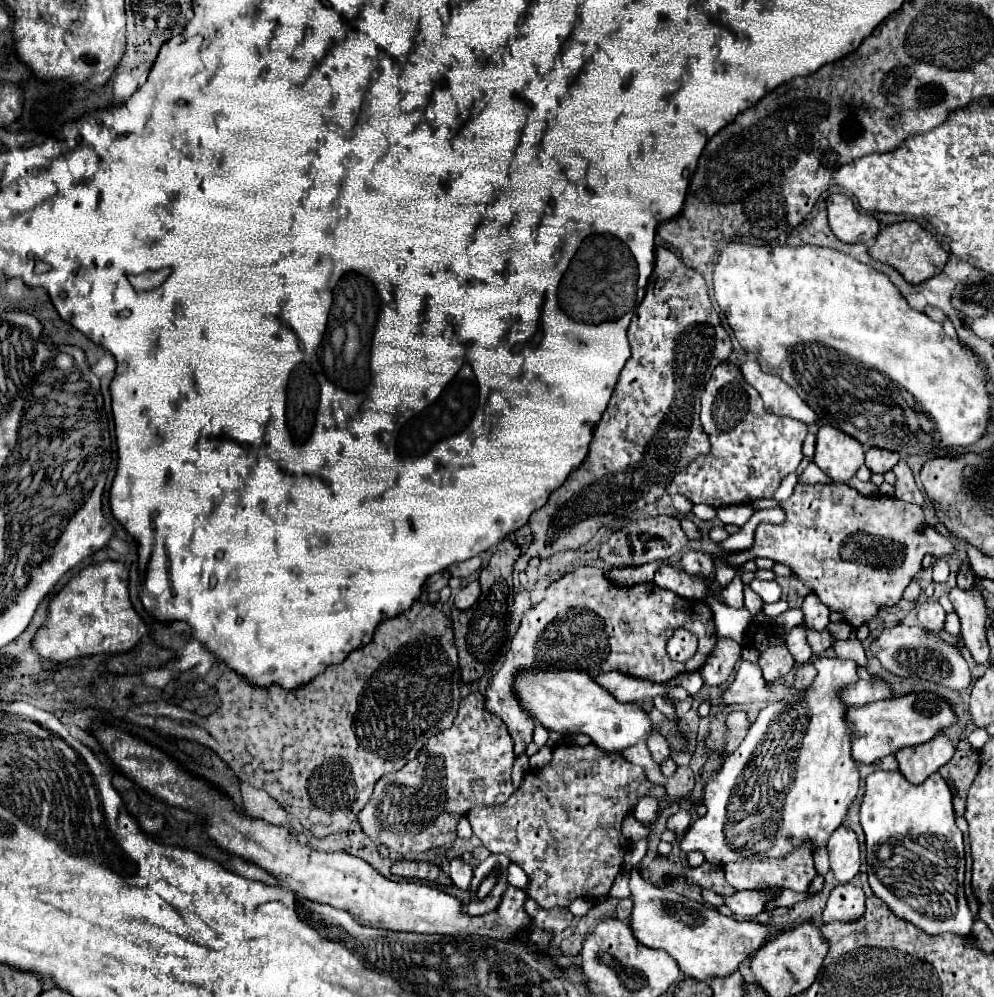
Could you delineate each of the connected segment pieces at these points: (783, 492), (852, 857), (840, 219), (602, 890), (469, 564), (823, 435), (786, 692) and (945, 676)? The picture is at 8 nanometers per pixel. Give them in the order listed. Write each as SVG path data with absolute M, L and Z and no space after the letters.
M796 473L786 475L786 477L782 479L782 483L780 483L778 491L774 493L774 499L776 499L776 501L784 501L784 499L788 499L788 497L792 495L792 491L794 491L794 485L796 485L796 483L798 483L798 475L796 475Z
M840 825L832 833L826 847L830 853L830 869L832 869L834 877L840 883L850 881L860 869L860 845L858 845L856 833L852 829Z
M834 193L826 201L828 221L834 235L844 243L870 243L880 233L880 221L860 211L854 201L842 193Z
M570 743L554 747L552 761L542 769L530 771L506 803L474 807L466 817L474 835L490 853L502 853L524 869L528 875L528 885L524 889L526 895L536 901L538 907L552 909L568 907L578 897L596 899L608 895L630 847L628 839L624 839L620 831L622 819L630 809L634 809L638 797L652 795L660 799L664 793L664 787L652 785L644 777L644 769L628 763L620 753L606 753L600 747L594 747L594 743L586 747Z
M472 557L472 559L468 559L468 561L458 563L458 565L456 565L454 575L456 575L456 577L460 577L460 579L464 579L464 577L474 575L480 567L482 567L482 559L480 559L480 557Z
M822 425L816 433L814 463L832 481L848 481L864 463L864 447L854 441L854 437L830 425Z
M742 659L734 681L722 693L722 701L726 707L742 707L742 705L750 705L750 703L790 701L794 697L802 698L806 691L807 689L794 691L779 683L766 683L760 667Z
M896 625L884 629L870 645L872 655L882 663L882 667L896 677L920 677L934 681L938 685L950 687L954 691L964 691L970 685L970 669L956 647L946 643L942 637L924 631L922 627Z

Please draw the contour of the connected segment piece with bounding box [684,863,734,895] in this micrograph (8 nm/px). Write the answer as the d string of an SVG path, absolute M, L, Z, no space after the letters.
M704 863L704 865L694 867L694 869L684 867L684 873L686 873L686 879L688 879L690 885L698 885L702 889L712 889L718 895L732 895L734 893L734 889L726 885L722 867L718 867L718 865Z

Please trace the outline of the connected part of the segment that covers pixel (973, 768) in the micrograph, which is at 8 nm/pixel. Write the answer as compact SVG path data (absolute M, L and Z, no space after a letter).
M964 739L956 745L954 759L950 759L944 767L940 767L940 775L946 781L952 781L958 795L954 795L954 809L956 817L964 815L964 803L966 803L966 793L978 773L978 751L974 751Z

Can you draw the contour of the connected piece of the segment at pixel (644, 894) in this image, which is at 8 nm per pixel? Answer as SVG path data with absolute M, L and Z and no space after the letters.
M636 871L630 873L630 893L634 901L630 915L634 937L650 949L662 949L672 955L680 971L698 981L732 975L744 959L750 959L778 933L776 927L762 925L758 921L736 921L734 917L720 915L712 907L698 901L686 899L672 891L662 891L644 881Z

